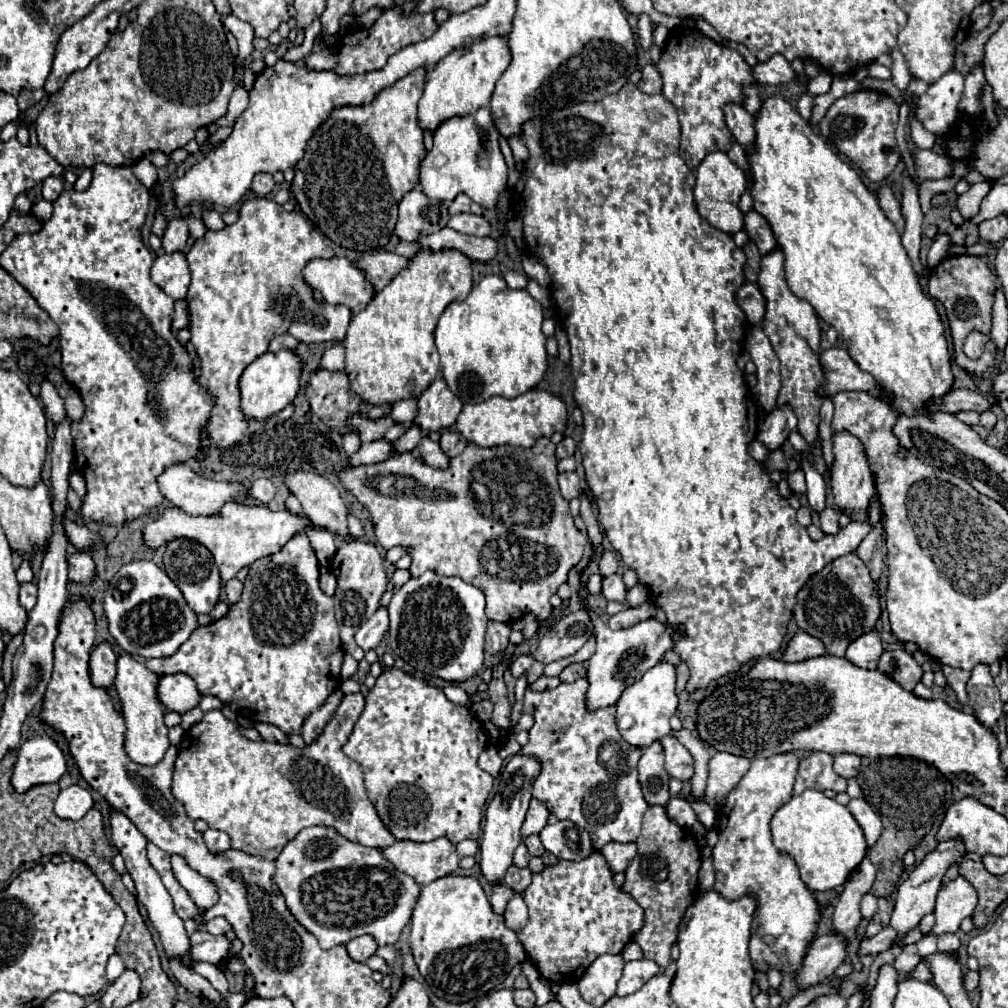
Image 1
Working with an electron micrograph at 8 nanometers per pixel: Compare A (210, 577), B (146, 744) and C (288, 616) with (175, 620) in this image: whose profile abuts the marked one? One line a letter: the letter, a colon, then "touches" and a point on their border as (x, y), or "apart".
A: touches (180, 590)
B: touches (132, 655)
C: touches (176, 650)

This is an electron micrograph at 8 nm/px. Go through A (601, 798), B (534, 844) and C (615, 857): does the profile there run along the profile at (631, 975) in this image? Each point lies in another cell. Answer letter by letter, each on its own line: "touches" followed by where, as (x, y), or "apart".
A: apart
B: apart
C: apart

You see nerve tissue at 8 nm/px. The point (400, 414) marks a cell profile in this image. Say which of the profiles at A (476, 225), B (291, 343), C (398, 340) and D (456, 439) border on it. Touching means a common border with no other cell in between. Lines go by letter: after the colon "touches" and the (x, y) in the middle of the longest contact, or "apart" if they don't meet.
A: apart
B: apart
C: touches (404, 398)
D: apart

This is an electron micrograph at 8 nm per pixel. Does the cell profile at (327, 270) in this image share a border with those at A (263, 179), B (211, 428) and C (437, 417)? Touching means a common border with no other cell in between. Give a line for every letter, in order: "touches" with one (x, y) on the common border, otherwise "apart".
A: apart
B: touches (305, 265)
C: apart

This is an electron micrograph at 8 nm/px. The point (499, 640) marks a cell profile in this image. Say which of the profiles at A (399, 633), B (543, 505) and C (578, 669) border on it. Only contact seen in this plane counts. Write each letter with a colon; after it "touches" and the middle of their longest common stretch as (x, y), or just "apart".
A: touches (484, 638)
B: touches (499, 621)
C: apart

